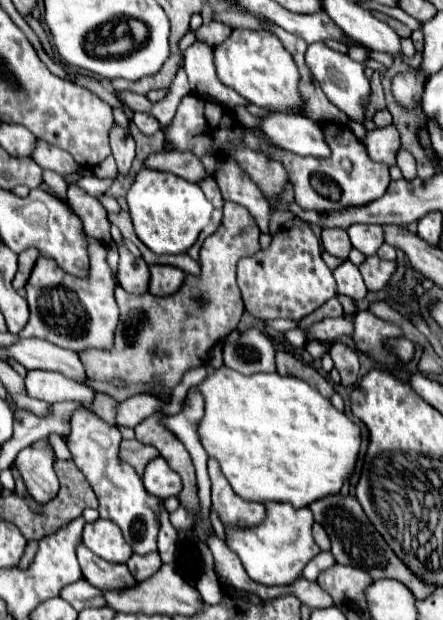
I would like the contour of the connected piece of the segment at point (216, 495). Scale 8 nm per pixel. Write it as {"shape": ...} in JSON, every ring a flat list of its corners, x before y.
{"shape":[[213,458,208,459,208,474,211,480,211,508,214,508,222,522,236,522,254,526,264,518,264,504,260,502,246,502,234,494,228,486,226,478,220,474,220,466]]}

